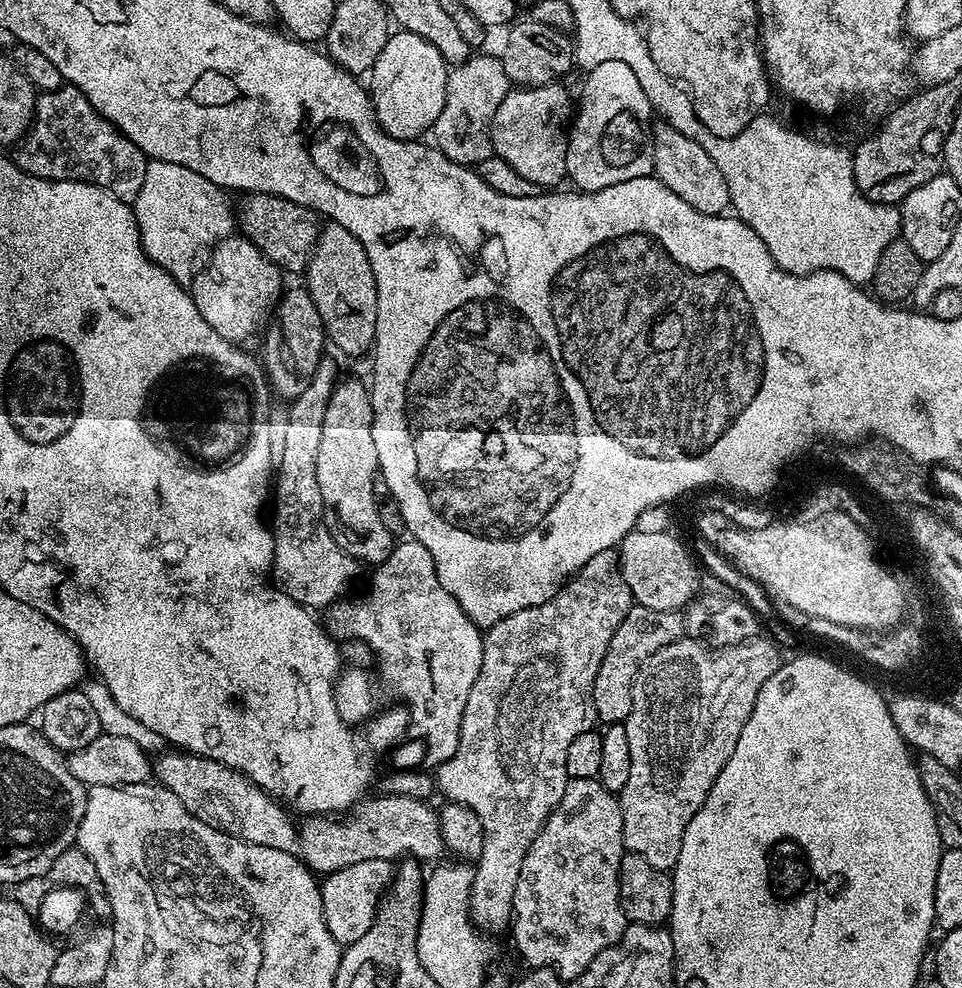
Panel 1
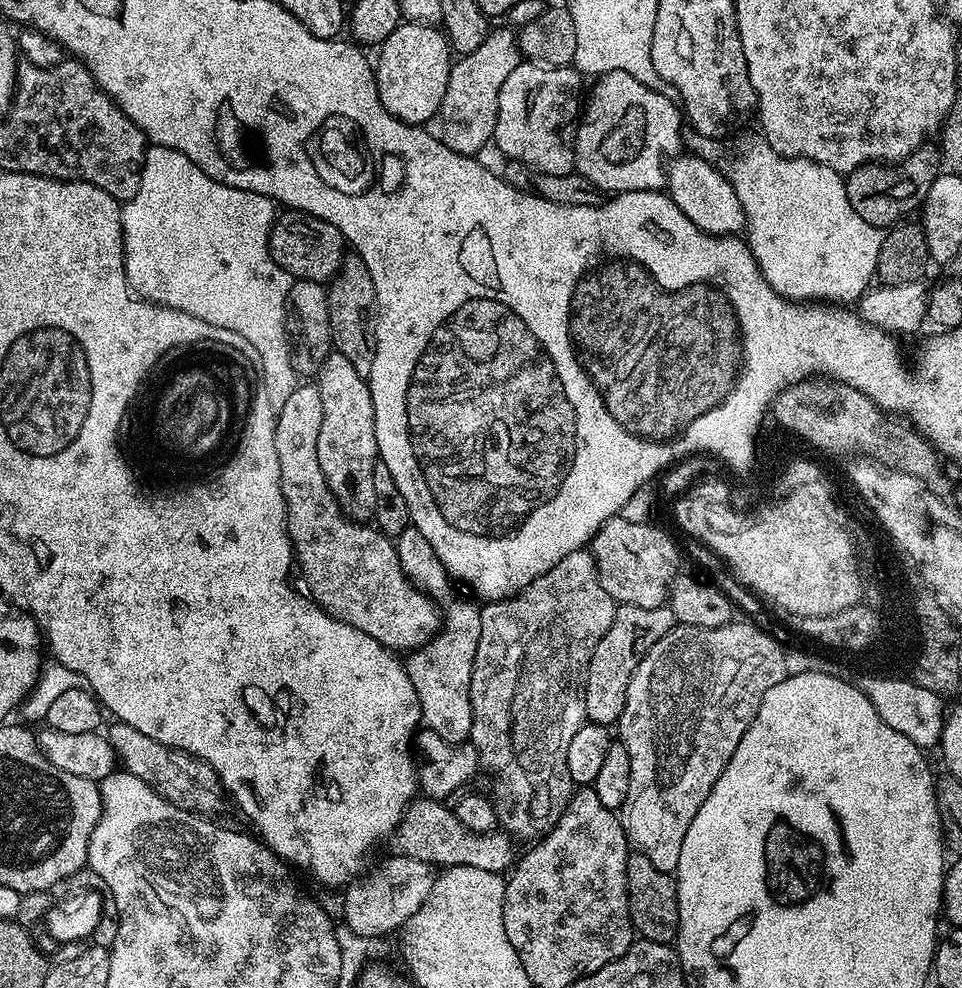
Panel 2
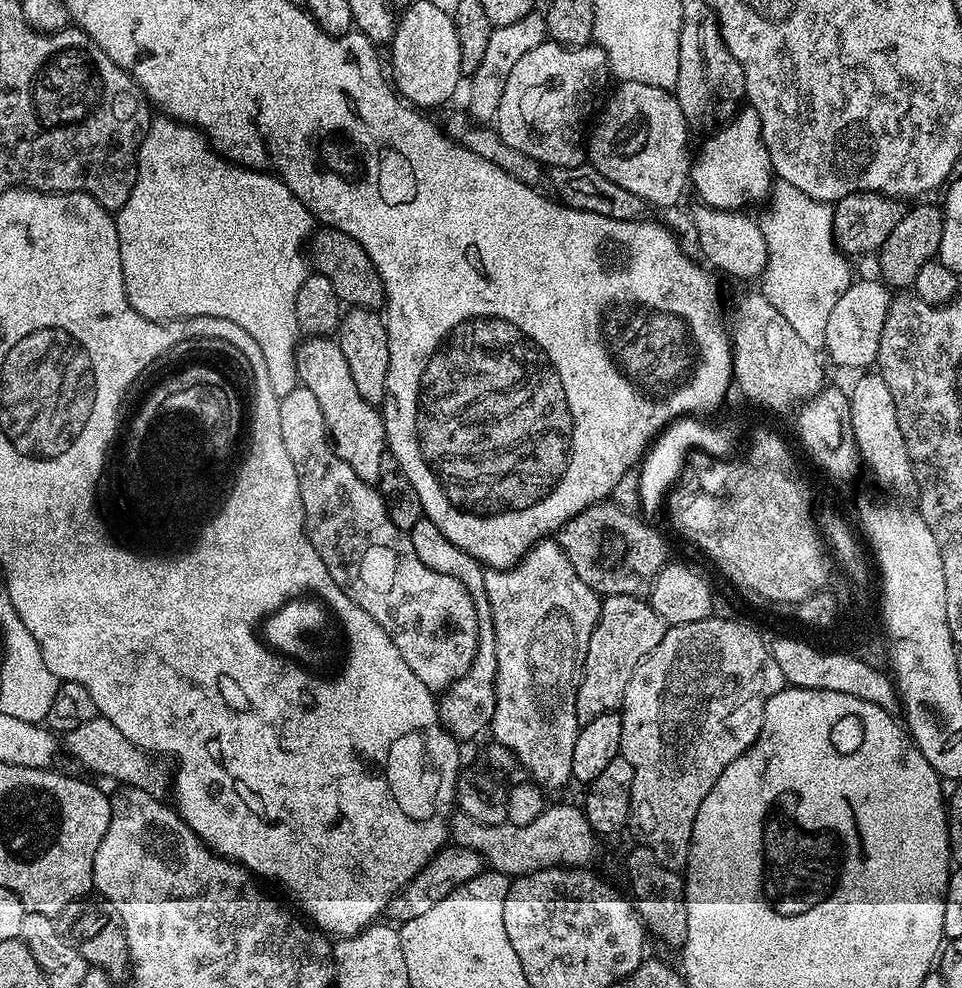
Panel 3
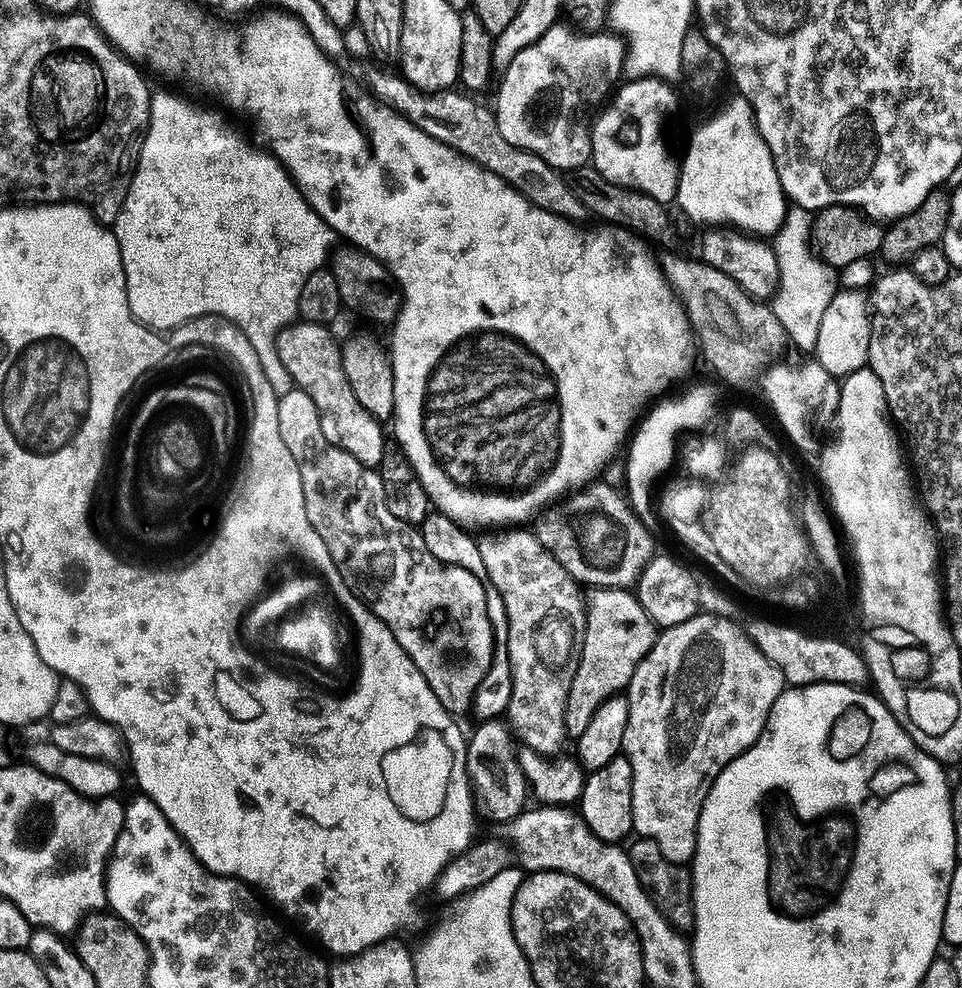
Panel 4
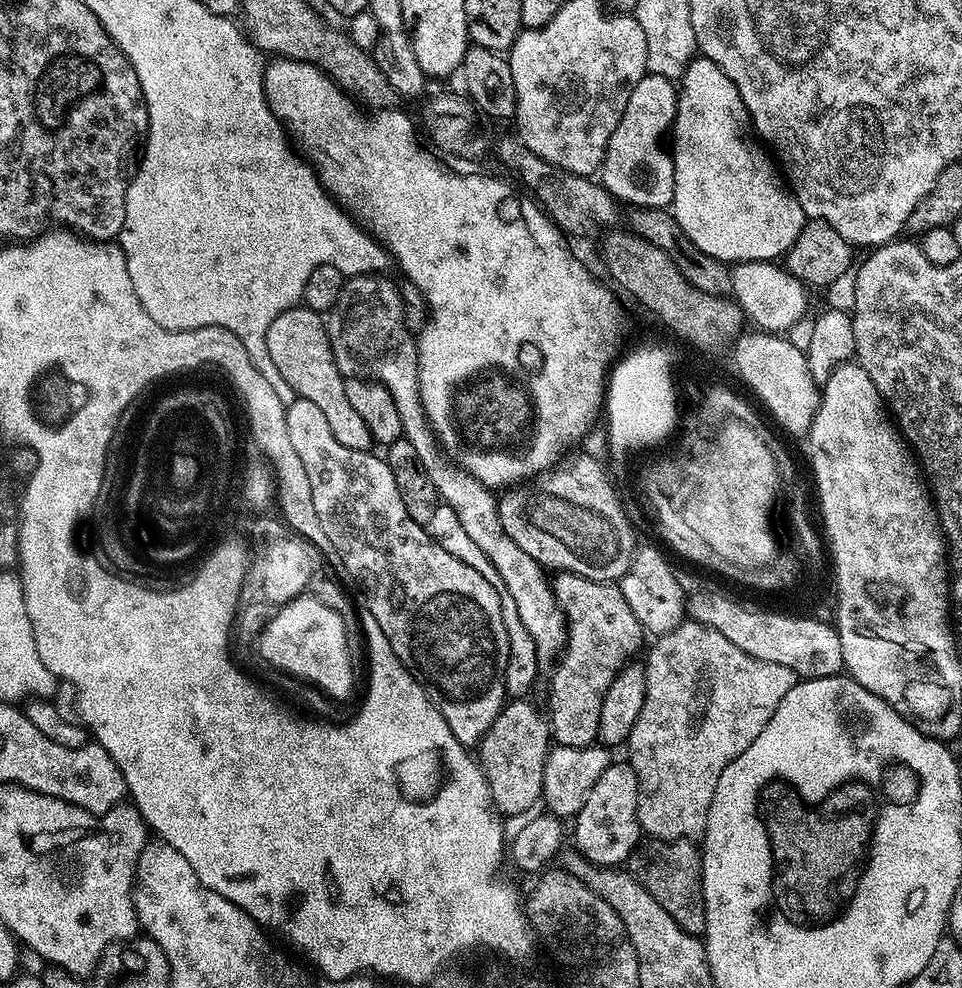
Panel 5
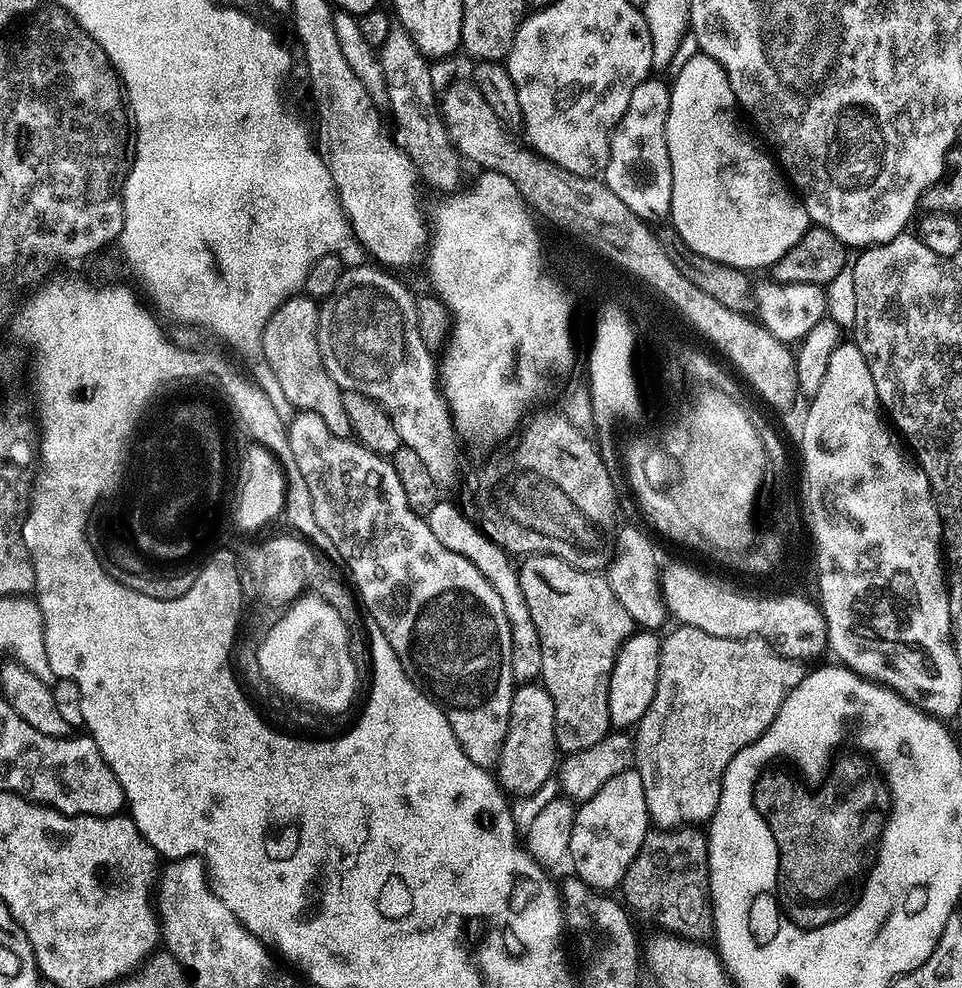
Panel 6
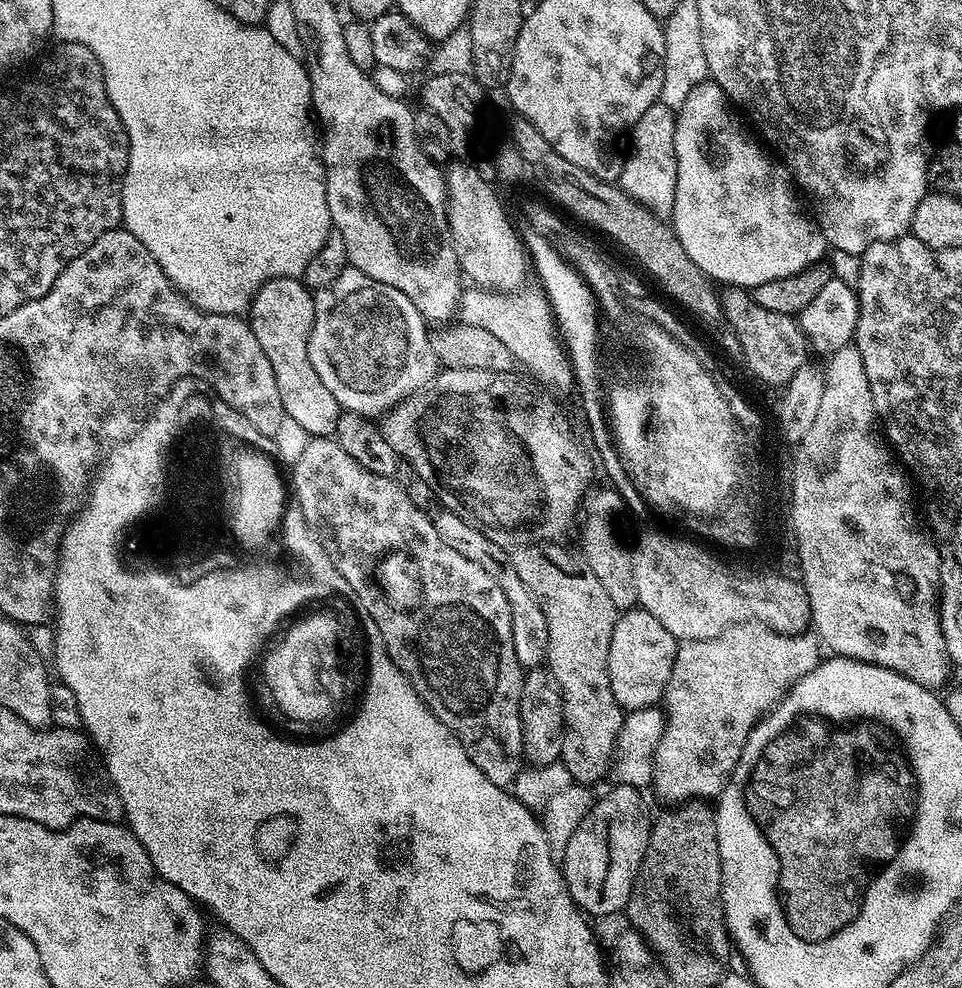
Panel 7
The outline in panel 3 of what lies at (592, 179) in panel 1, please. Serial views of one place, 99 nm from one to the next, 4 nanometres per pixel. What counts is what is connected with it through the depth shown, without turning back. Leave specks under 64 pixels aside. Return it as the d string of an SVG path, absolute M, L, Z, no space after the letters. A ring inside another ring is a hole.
M623 82L608 100L586 140L586 156L610 182L638 194L645 205L672 208L690 184L690 129L675 95L667 88Z

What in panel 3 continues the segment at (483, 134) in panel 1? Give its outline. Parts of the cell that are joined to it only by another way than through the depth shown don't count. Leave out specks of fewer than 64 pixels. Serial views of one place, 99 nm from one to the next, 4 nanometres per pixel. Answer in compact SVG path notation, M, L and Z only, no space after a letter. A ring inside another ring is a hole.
M533 10L522 18L522 22L513 22L511 26L493 28L490 34L490 42L486 45L486 54L478 62L478 66L472 73L468 84L468 112L476 122L495 121L496 111L502 102L502 90L506 90L506 78L510 78L510 70L514 70L518 58L522 54L530 54L534 46L545 43L547 35L546 22L539 11Z

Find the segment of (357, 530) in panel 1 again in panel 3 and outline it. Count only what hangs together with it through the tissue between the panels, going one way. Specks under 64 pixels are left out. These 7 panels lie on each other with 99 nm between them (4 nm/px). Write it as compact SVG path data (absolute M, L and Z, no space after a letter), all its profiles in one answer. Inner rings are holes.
M309 336L297 343L295 352L297 381L308 388L310 394L314 394L314 398L318 398L318 406L322 410L324 419L324 430L336 457L346 462L346 466L354 470L359 480L375 485L378 474L382 470L382 458L386 455L383 415L370 402L366 402L362 394L358 394L358 389L354 386L354 377L350 374L350 365L346 362L340 345L335 339L326 336Z

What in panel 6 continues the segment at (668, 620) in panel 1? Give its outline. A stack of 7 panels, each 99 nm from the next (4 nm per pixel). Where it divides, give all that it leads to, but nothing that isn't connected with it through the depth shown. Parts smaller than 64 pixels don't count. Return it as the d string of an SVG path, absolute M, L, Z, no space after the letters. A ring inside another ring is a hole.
M541 552L525 555L521 560L524 561L519 561L518 571L522 598L526 598L542 642L539 683L554 702L557 749L564 754L590 750L612 728L610 674L621 646L634 631L632 619L599 571L575 568L562 558Z

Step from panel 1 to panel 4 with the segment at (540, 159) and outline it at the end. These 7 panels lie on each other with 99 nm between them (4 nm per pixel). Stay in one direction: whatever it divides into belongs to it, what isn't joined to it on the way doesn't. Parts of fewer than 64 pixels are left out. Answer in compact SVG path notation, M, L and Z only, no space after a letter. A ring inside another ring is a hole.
M557 22L538 42L518 50L503 69L494 103L502 138L510 146L538 154L542 162L557 170L583 168L591 161L592 107L603 105L613 91L608 72L624 71L626 44L619 35L608 30L580 32L571 32L564 22Z

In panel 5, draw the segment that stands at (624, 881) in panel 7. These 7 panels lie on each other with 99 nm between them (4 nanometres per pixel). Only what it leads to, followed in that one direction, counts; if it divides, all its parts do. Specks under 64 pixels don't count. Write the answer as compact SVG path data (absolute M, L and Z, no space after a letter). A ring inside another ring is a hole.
M614 762L602 770L602 778L594 782L582 810L574 817L576 824L575 851L584 859L600 868L615 868L623 865L642 839L638 822L638 774L634 774L631 764Z

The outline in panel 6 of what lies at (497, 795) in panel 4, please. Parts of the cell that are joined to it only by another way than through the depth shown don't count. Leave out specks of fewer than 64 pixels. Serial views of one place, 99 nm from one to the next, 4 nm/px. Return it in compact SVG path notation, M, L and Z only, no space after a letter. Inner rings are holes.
M524 682L513 691L510 702L510 723L500 751L498 783L505 793L530 795L553 779L558 768L558 749L554 734L554 702L539 682Z

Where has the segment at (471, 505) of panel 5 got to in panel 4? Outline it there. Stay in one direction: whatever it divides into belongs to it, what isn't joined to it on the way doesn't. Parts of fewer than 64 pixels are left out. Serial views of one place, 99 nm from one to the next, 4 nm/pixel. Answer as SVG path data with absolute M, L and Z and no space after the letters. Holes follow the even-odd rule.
M519 527L496 530L493 536L476 536L478 554L486 566L487 583L500 597L504 615L508 618L508 657L512 666L512 690L506 713L507 723L518 735L523 747L536 752L556 754L566 743L564 734L564 710L570 694L570 682L574 682L574 670L578 670L578 658L584 641L584 597L581 585L538 542L531 532L519 532Z

